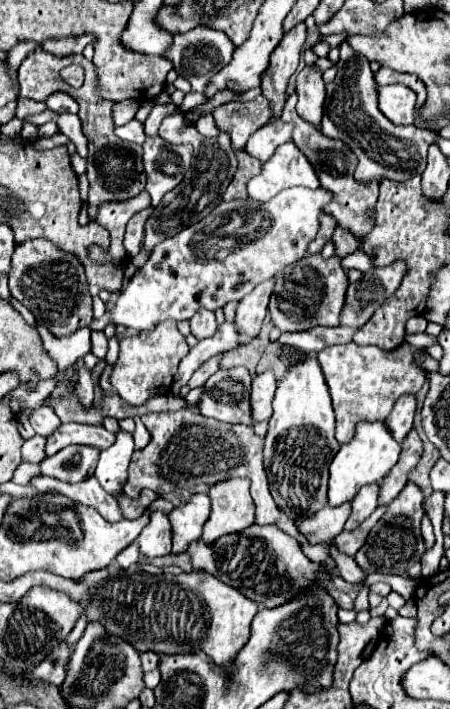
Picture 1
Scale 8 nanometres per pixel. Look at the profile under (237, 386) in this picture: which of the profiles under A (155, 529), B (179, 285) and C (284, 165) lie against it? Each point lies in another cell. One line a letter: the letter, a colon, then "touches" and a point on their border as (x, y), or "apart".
A: apart
B: apart
C: apart

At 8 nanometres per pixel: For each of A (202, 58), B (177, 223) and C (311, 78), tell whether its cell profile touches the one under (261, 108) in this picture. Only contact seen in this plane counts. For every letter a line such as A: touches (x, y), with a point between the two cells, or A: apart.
A: apart
B: touches (229, 140)
C: apart

